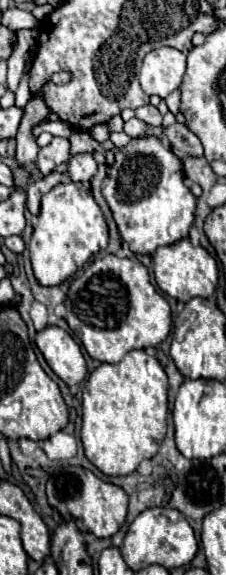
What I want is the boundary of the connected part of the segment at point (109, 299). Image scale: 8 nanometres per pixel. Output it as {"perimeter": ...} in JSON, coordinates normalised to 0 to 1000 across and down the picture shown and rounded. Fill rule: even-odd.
{"perimeter":[[[460,443],[407,454],[301,503],[292,558],[345,583],[407,624],[451,631],[522,631],[584,607],[655,607],[708,600],[761,565],[743,523],[690,506],[655,468],[575,450]]]}

